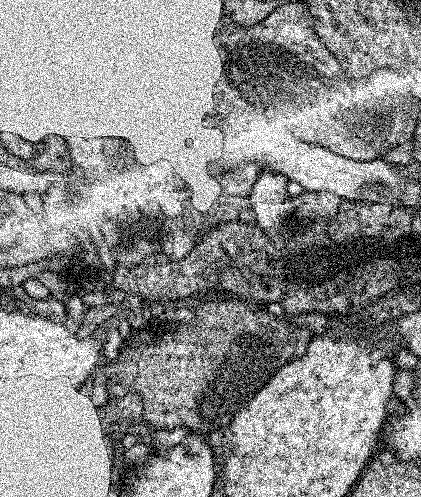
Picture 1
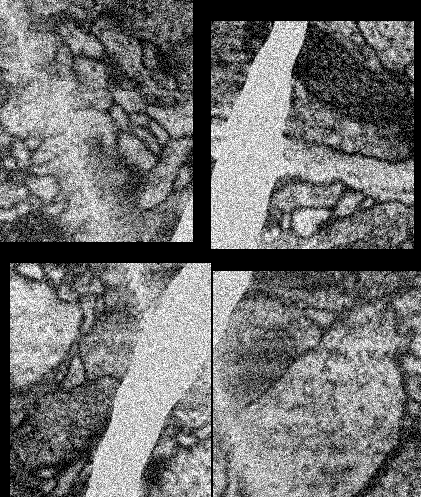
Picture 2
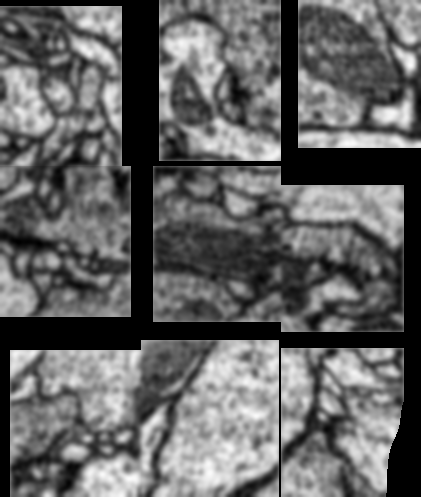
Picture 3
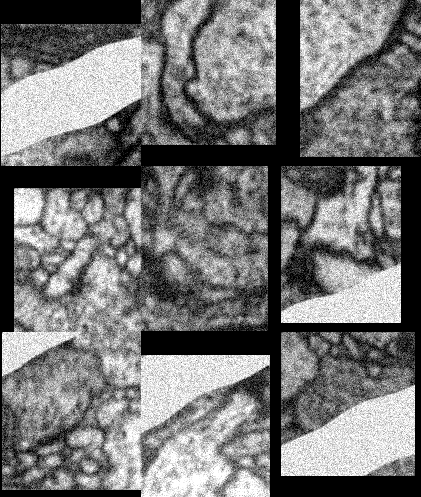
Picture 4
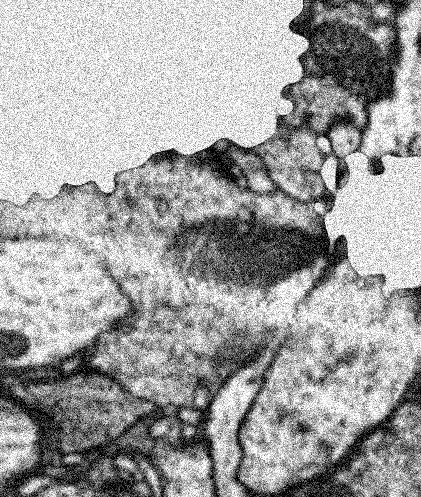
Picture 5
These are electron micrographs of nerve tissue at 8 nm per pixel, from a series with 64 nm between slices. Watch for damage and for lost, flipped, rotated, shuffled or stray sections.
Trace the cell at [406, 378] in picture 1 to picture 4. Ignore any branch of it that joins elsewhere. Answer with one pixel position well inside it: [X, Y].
[415, 23]

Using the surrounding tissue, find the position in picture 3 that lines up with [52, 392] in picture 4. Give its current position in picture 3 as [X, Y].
[18, 431]

